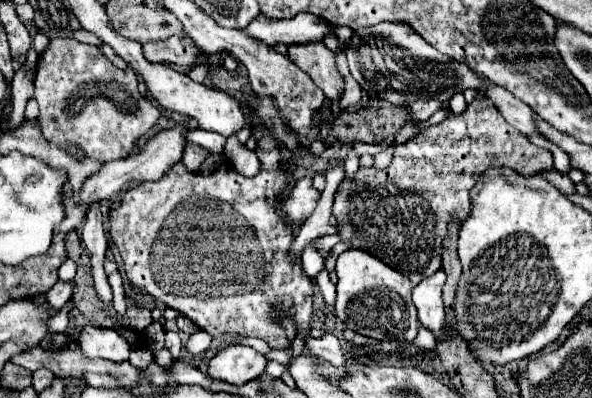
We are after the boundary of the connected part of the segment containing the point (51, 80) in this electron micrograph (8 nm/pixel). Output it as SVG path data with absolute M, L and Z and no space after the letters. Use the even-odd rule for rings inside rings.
M50 39L50 45L38 57L34 79L44 137L62 149L76 143L84 155L98 161L128 157L134 143L160 119L158 107L144 99L136 85L136 73L130 67L114 67L98 47L76 39Z

